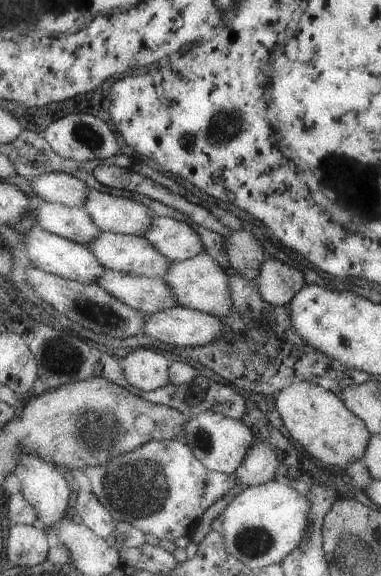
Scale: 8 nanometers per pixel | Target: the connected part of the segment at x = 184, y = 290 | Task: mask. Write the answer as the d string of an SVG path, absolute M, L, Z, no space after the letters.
M205 252L189 260L171 261L171 270L164 278L175 290L175 298L179 300L179 305L201 310L222 319L235 312L234 297L231 296L231 275L227 274L228 270L230 267L223 267L213 256Z

